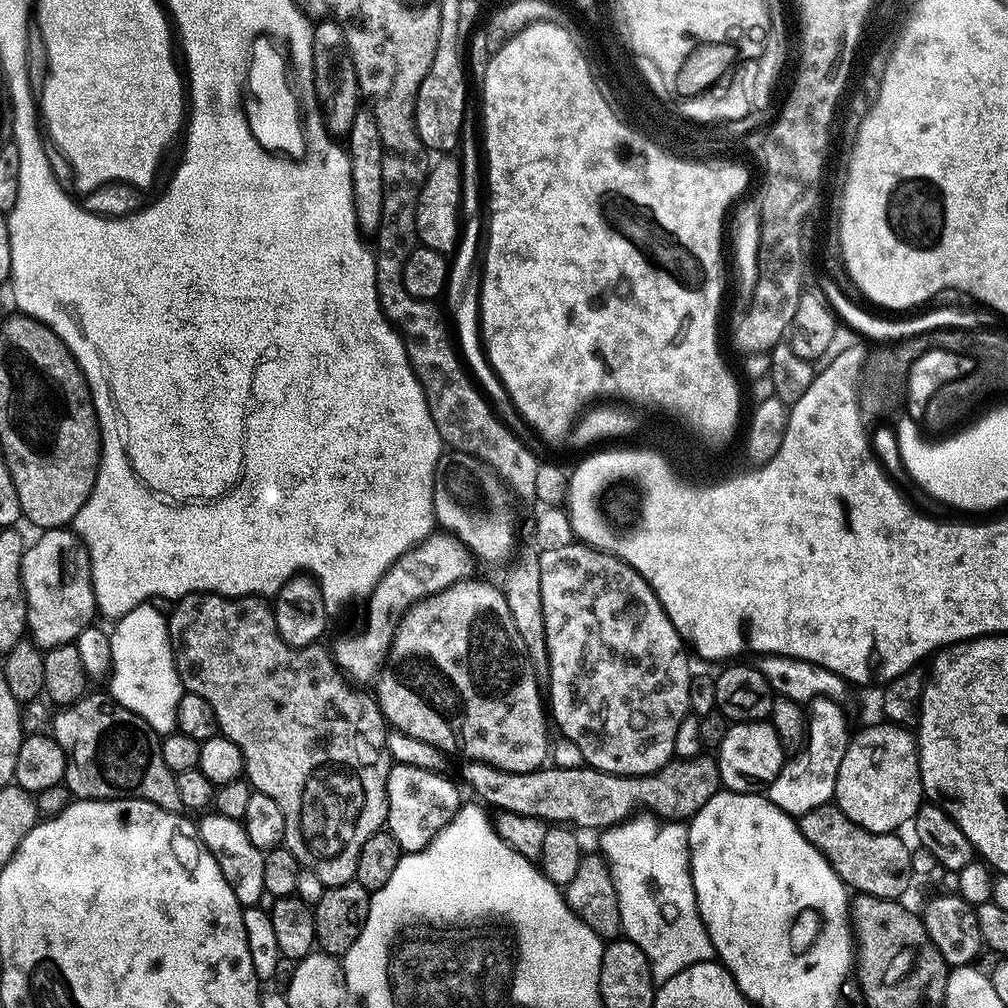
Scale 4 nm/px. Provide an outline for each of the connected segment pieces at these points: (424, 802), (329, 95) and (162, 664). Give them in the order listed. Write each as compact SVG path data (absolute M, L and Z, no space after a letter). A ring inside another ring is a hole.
M393 763L386 790L388 791L387 831L398 842L401 853L421 852L456 816L462 797L447 780L447 775L418 770L418 766Z
M330 18L319 21L312 31L312 76L317 103L321 108L325 128L334 138L345 137L351 130L355 116L360 111L360 90L352 57L344 45L340 25Z
M149 602L134 606L130 614L126 614L121 620L111 625L108 638L112 659L110 695L119 707L138 714L138 718L145 720L155 732L167 734L176 731L178 702L184 697L186 689L181 684L180 675L176 669L176 655L172 652L172 639L168 633L168 616L160 613L154 605L155 603Z

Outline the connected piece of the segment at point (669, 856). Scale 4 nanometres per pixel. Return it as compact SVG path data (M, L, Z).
M633 815L621 823L603 829L599 833L599 851L612 870L614 890L618 894L621 933L634 941L642 950L642 954L646 954L653 980L663 982L674 978L674 974L682 974L682 970L690 966L712 960L716 951L696 905L692 861L688 859L687 827L680 822L661 823L655 815L645 815Z

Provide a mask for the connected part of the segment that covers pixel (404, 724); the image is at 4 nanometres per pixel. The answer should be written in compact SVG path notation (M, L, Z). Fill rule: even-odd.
M469 578L454 582L446 590L430 594L417 601L403 616L399 617L396 632L392 635L392 644L388 648L386 663L380 668L374 681L376 702L380 706L380 713L385 721L395 731L410 734L410 738L422 738L422 742L430 742L438 746L445 754L461 752L462 755L469 756L467 758L469 761L489 764L495 768L501 768L504 772L534 772L538 768L545 767L550 756L550 739L548 740L550 720L546 715L542 684L537 680L530 658L525 653L522 638L518 635L518 629L514 627L514 618L510 618L510 606L506 606L503 591L497 585L495 588L484 580L476 579Z

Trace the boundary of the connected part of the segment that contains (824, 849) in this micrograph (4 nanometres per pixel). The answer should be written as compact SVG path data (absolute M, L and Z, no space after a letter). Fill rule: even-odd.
M832 802L818 806L798 817L800 832L830 862L838 878L853 893L874 895L880 899L897 900L914 880L910 858L912 848L904 845L900 834L871 832L858 822L850 822L846 814Z

